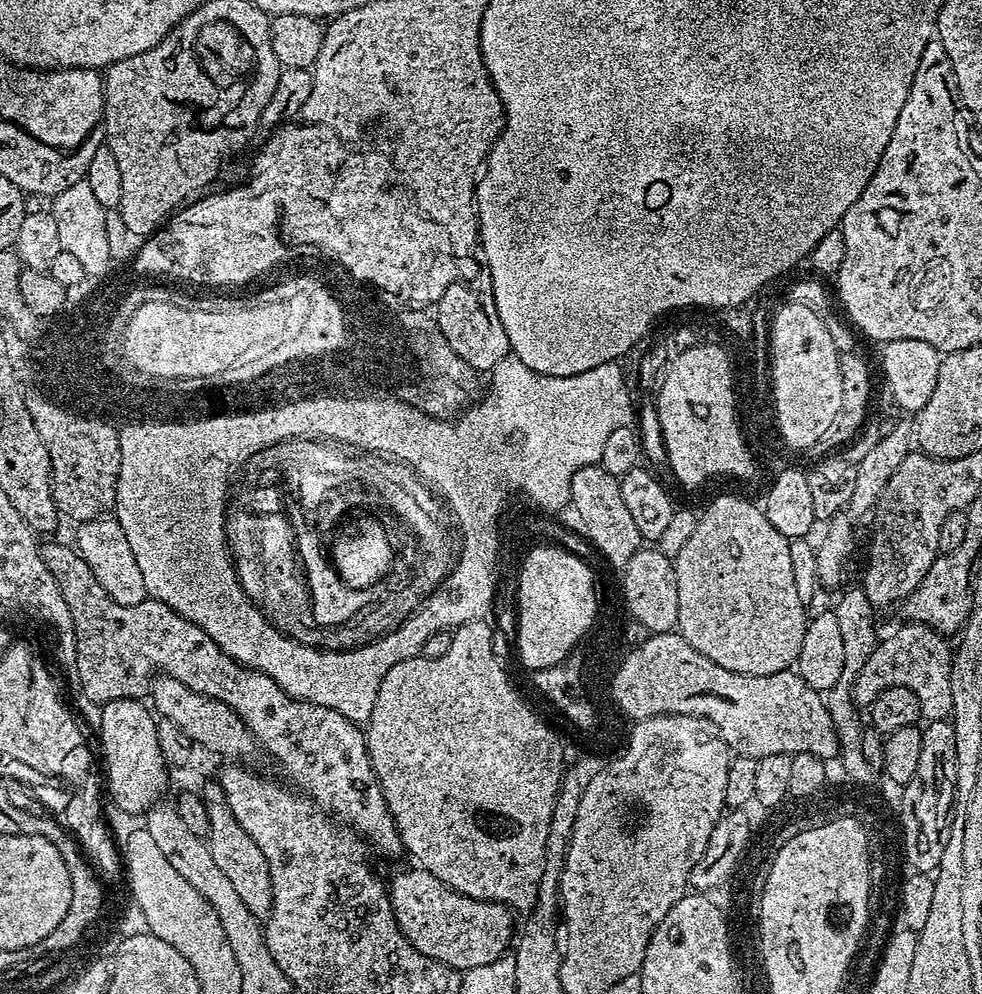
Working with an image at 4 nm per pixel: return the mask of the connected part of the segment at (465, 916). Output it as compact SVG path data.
M411 866L387 885L394 918L406 938L422 954L457 970L486 966L509 951L514 940L512 909L493 900L475 900L458 894L425 868Z

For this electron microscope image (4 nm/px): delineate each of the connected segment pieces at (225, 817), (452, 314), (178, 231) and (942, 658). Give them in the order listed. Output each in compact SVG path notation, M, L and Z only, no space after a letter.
M212 782L205 788L199 789L200 797L204 799L206 814L210 818L210 830L207 834L208 849L214 858L218 870L230 878L231 884L238 895L242 897L242 902L256 915L257 918L267 917L272 911L272 883L270 882L270 866L266 862L266 857L262 850L258 850L258 842L238 826L238 818L234 818L234 810L226 802L226 794L218 782Z
M450 288L442 302L442 326L449 339L448 350L455 353L472 369L484 372L491 370L511 353L509 338L506 337L505 327L498 317L495 302L490 298L482 298L482 294L472 294L462 288Z
M240 182L237 188L193 199L141 243L144 245L136 252L137 270L149 272L152 276L173 276L176 280L189 280L192 284L244 284L254 279L259 272L270 271L272 244L277 235L277 199L282 196L282 190L268 184L264 186L264 192L266 196L262 196L260 184L249 186L247 182Z
M904 622L897 632L881 639L876 649L855 673L851 681L852 697L857 705L870 706L882 690L890 686L906 686L914 690L918 698L921 717L925 721L948 720L952 715L954 694L950 690L950 670L952 669L953 645L949 637L935 632L930 626L915 622Z

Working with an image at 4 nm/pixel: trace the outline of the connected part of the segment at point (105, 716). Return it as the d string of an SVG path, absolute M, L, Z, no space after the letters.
M139 699L115 700L103 705L98 727L104 768L108 771L108 788L116 795L117 806L124 812L144 814L165 799L170 769L158 748L157 717L147 703L140 703L144 702Z

